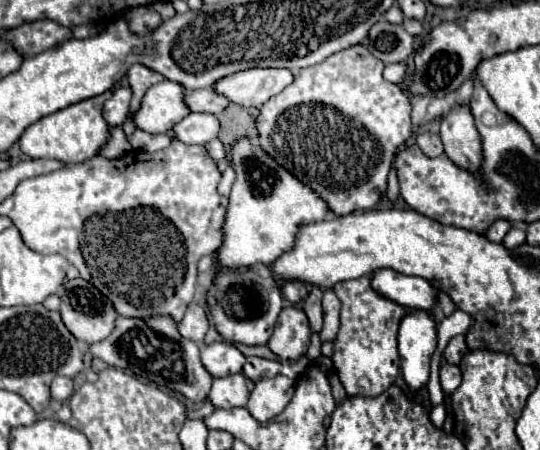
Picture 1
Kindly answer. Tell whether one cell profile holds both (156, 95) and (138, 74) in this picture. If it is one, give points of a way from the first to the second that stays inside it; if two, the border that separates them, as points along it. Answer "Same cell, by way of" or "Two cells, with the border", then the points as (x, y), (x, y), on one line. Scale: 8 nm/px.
Two cells, with the border (132, 118), (140, 110), (146, 91), (152, 85), (161, 83), (165, 78)

